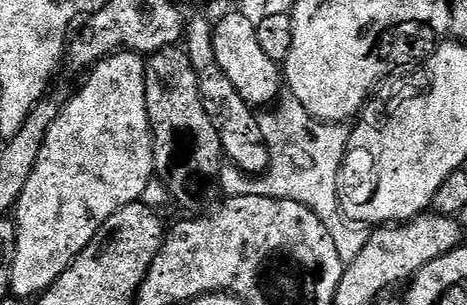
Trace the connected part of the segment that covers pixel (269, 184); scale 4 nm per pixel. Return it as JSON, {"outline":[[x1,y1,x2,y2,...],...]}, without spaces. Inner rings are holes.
{"outline":[[290,95,284,96,277,105,279,113,259,115,262,136,269,149,270,165,260,176,247,176,239,167,224,164,217,180,226,198,233,196,273,197,275,200,297,201,309,208,329,232,343,264,357,257,369,241,372,226,353,223,342,215,339,207,339,180,346,160,347,143,350,139,348,124,323,123]]}

